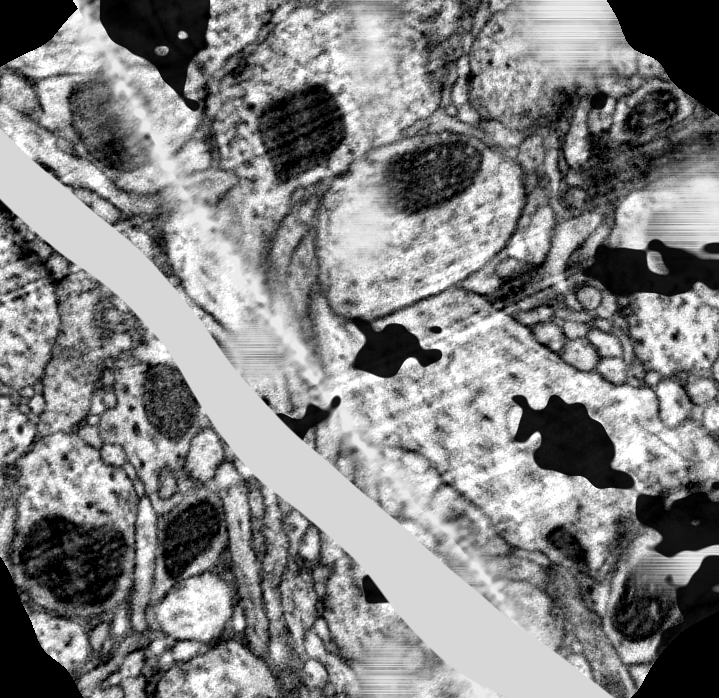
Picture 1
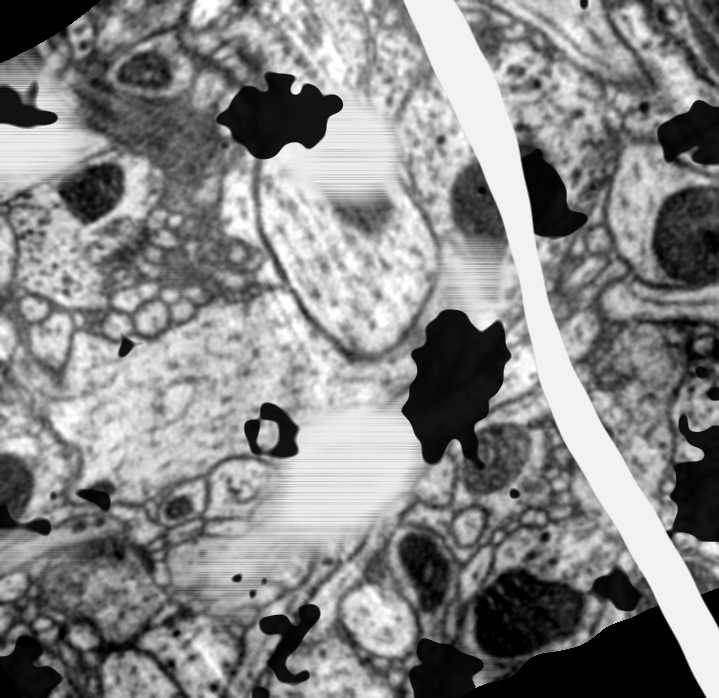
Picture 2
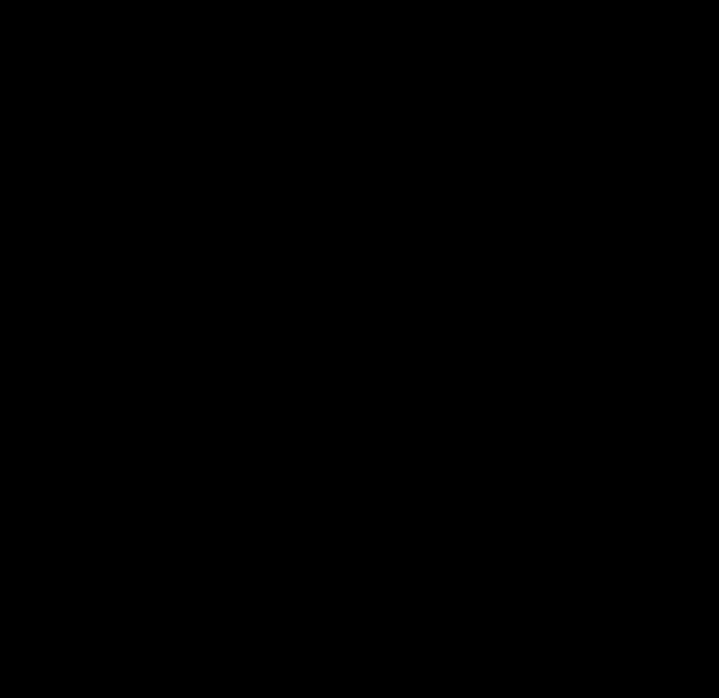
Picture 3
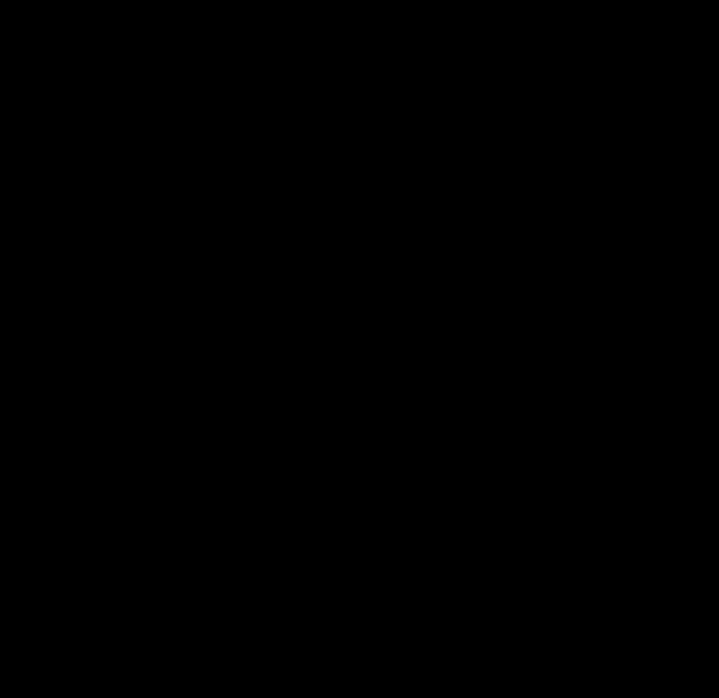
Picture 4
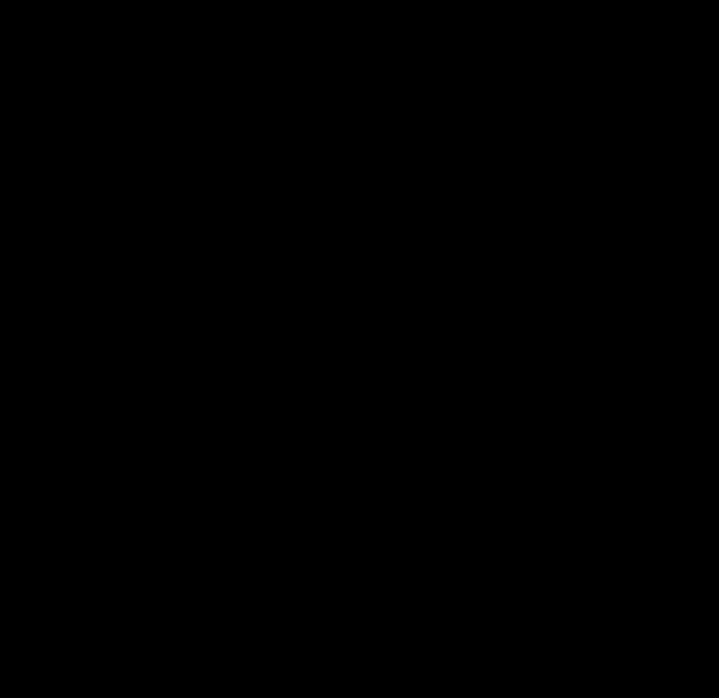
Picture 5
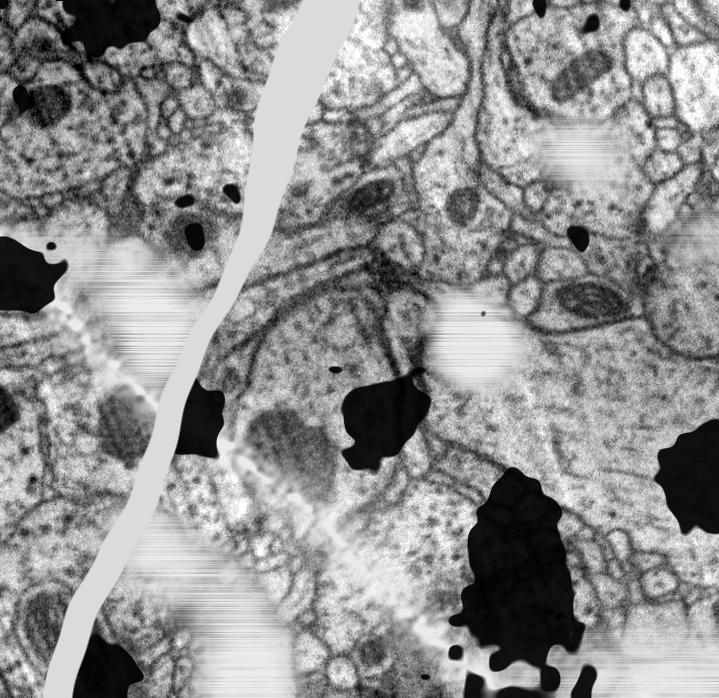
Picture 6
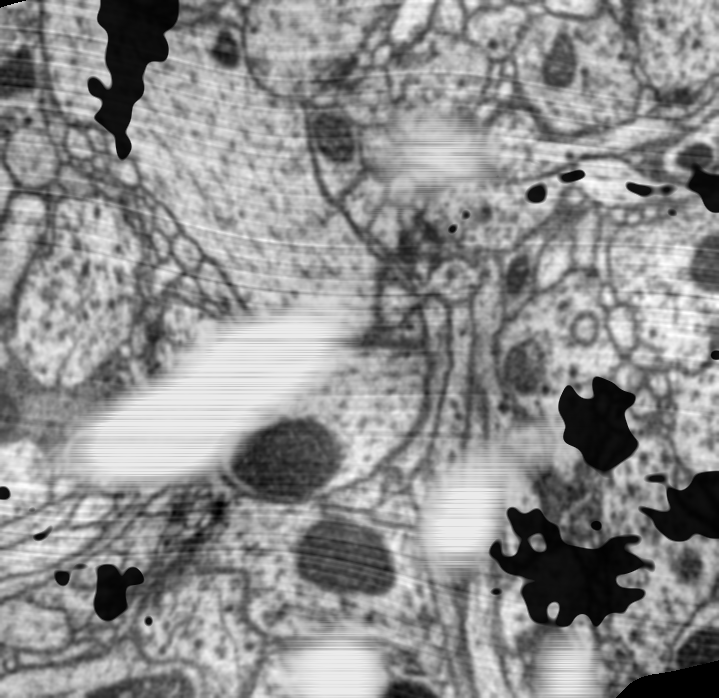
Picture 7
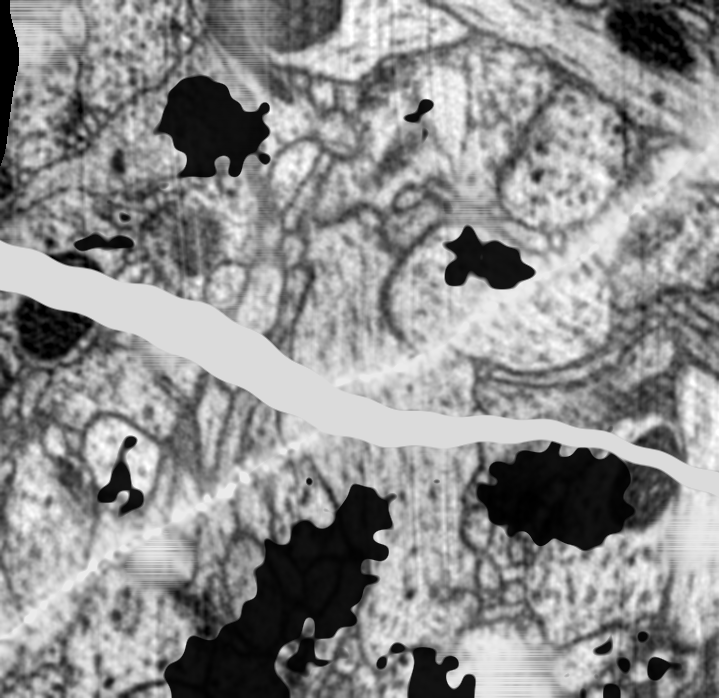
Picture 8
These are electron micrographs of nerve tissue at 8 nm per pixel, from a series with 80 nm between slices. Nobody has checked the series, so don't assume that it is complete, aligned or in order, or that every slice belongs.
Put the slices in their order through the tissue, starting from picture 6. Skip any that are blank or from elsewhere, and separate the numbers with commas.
6, 7, 1, 2, 8

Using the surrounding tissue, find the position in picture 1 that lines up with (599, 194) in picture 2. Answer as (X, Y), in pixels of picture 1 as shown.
(221, 114)

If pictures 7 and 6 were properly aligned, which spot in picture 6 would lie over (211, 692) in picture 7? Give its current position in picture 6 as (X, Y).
(28, 568)

